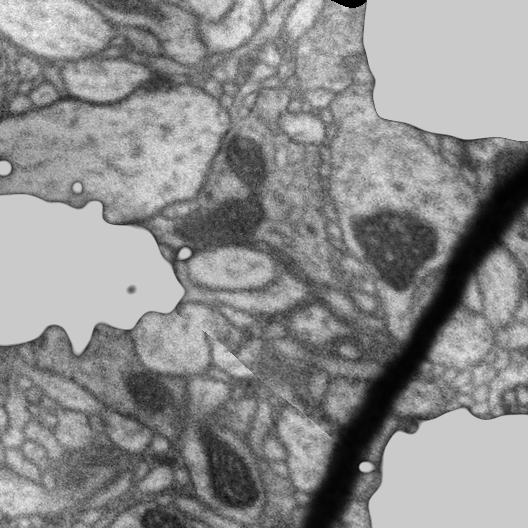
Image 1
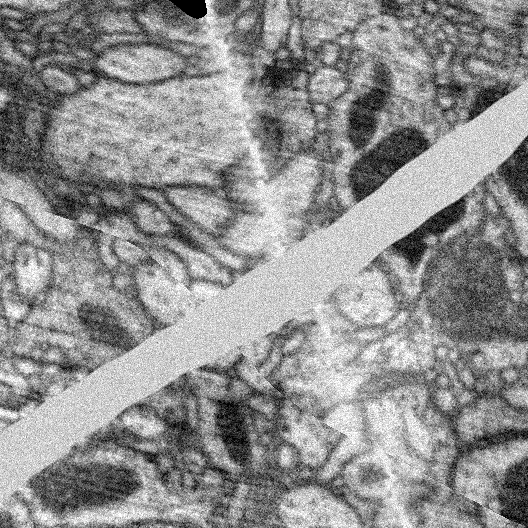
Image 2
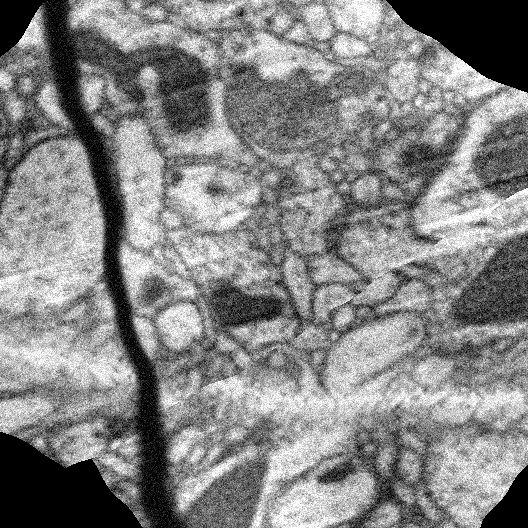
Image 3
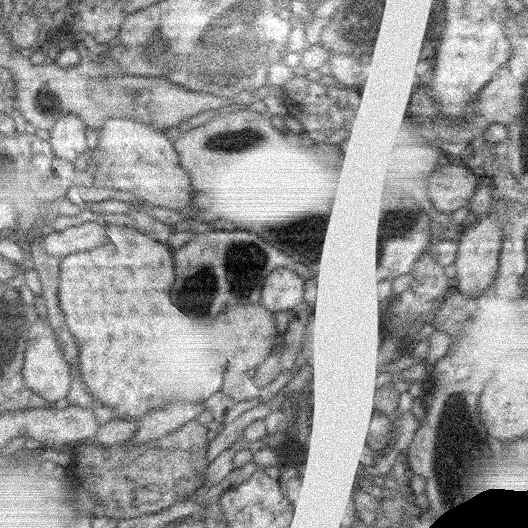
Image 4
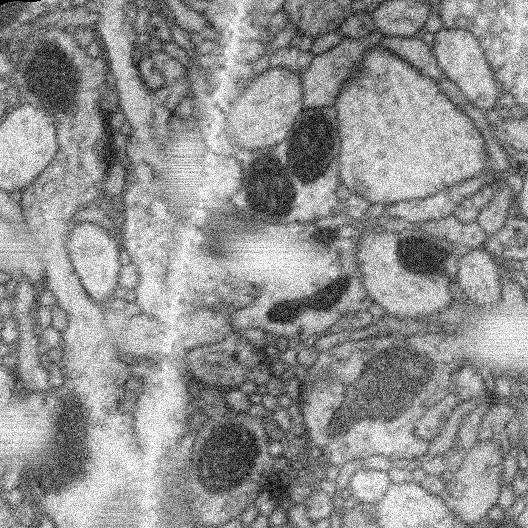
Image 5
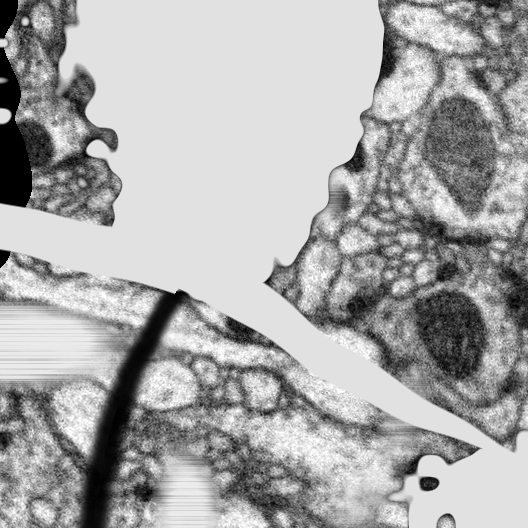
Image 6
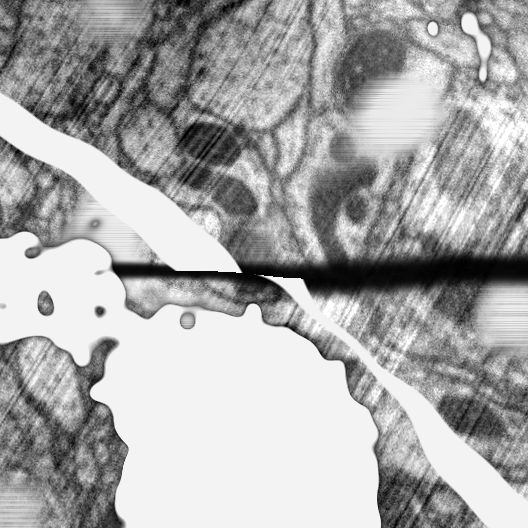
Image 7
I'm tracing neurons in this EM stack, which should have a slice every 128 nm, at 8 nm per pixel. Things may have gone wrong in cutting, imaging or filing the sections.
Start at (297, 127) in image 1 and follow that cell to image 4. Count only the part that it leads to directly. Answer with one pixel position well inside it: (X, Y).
(69, 141)

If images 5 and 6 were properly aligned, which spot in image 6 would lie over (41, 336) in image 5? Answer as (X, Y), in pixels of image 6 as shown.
(219, 467)

